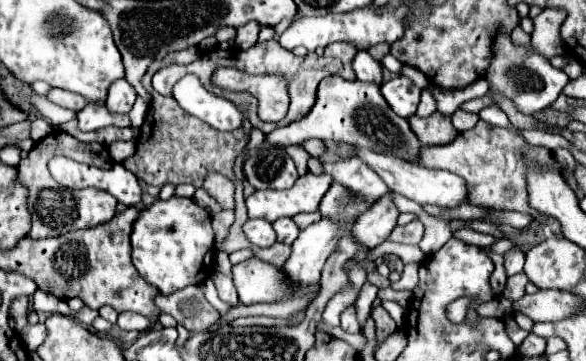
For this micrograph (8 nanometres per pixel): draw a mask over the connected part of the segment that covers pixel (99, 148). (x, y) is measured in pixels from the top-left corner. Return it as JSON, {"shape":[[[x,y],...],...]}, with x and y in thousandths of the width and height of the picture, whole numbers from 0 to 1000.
{"shape":[[[90,363],[77,385],[63,391],[60,407],[49,418],[49,429],[43,440],[36,440],[36,452],[29,457],[32,490],[49,524],[49,584],[56,596],[56,629],[49,640],[53,662],[97,657],[97,651],[114,645],[114,640],[162,629],[169,618],[183,618],[196,596],[200,551],[193,540],[186,540],[183,529],[172,529],[172,524],[162,524],[162,518],[128,529],[128,524],[114,524],[114,518],[101,512],[84,485],[84,468],[80,468],[80,452],[90,429],[111,429],[111,435],[128,440],[135,452],[152,452],[152,457],[179,463],[179,468],[186,468],[193,457],[179,402],[138,396],[138,391],[131,391],[128,380],[121,380],[118,368],[108,368],[108,363]]]}

